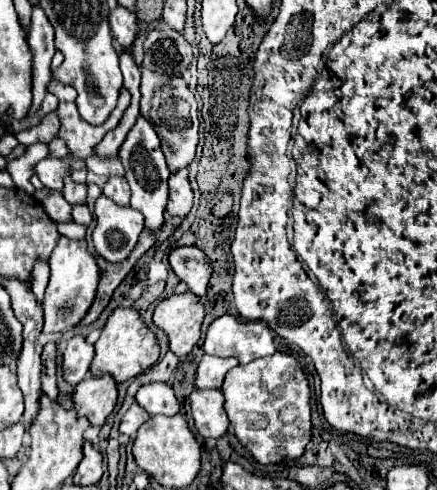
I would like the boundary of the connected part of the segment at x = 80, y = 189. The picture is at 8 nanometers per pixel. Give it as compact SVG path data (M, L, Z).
M66 174L62 196L64 196L66 202L72 204L72 206L76 206L76 204L84 204L84 202L86 202L86 184L76 184L76 182L72 182L70 176Z

